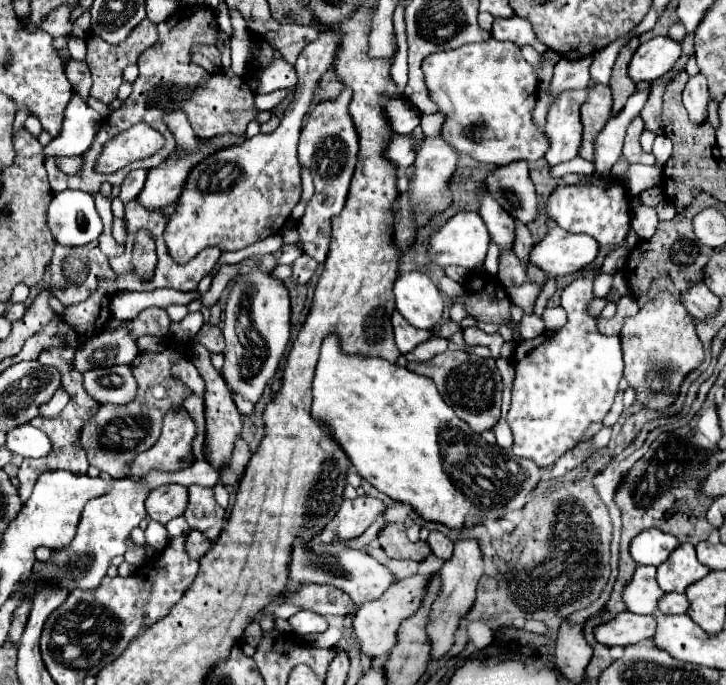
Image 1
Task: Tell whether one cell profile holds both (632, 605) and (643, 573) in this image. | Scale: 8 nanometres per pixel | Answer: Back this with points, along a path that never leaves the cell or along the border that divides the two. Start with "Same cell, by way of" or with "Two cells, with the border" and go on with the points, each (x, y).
Same cell, by way of (637, 581)

